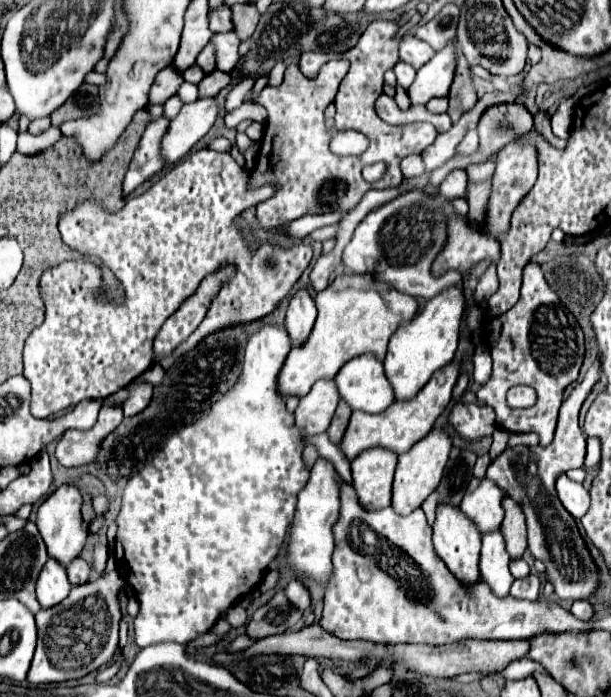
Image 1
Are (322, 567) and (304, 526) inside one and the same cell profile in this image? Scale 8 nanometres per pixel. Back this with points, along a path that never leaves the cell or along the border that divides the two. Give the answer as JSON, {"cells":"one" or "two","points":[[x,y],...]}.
{"cells":"one","points":[[320,545]]}

